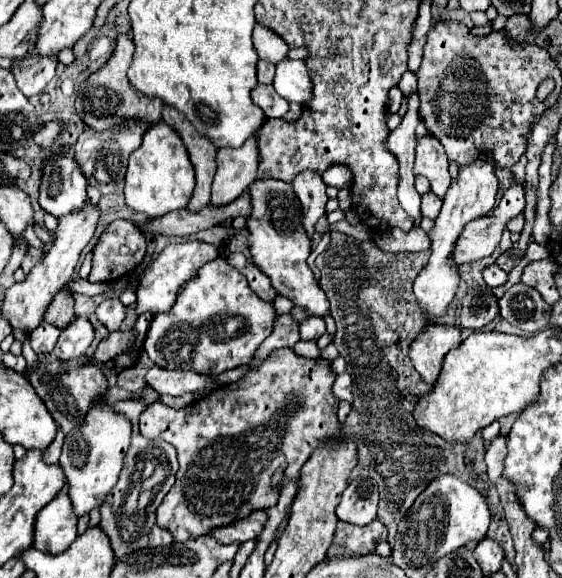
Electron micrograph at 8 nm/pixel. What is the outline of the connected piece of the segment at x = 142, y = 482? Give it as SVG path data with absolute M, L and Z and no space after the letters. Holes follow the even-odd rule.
M136 396L132 400L126 402L116 402L114 410L122 416L126 416L132 424L132 442L130 448L124 456L124 468L120 472L118 484L112 488L112 492L108 494L108 500L104 502L104 506L100 506L100 528L104 530L104 534L110 538L110 546L114 550L114 558L116 562L128 554L128 552L136 552L140 548L148 546L148 536L152 526L156 524L156 508L162 502L164 494L172 488L174 484L174 476L178 472L178 458L176 458L176 448L168 442L148 442L140 430L138 430L138 416L142 414L146 406L142 402L136 400ZM142 494L150 494L146 504L134 504L136 500L142 500Z

